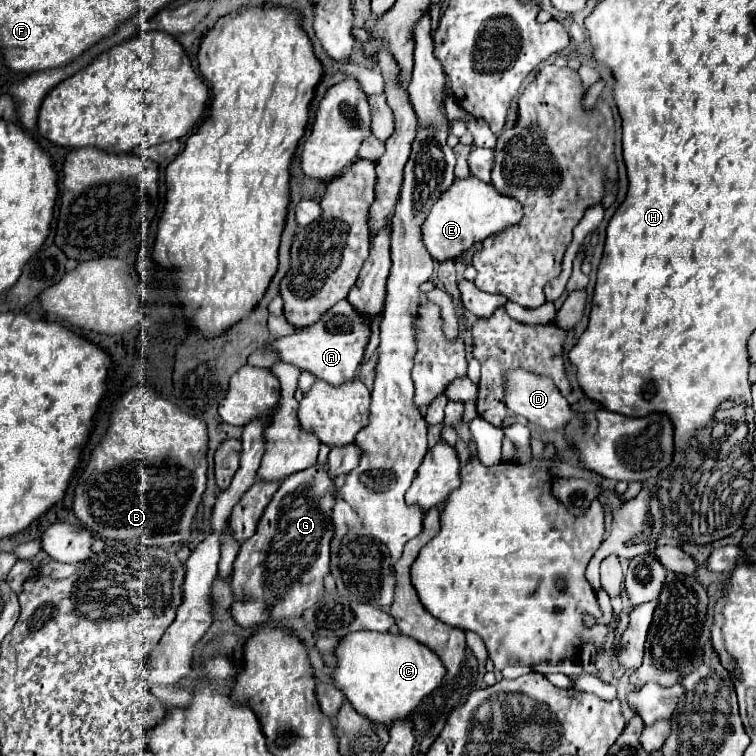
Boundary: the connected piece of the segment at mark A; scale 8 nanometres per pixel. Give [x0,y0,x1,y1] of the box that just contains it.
[265,300,371,386]

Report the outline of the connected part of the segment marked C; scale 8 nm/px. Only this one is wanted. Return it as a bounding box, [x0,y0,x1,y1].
[331,632,443,726]

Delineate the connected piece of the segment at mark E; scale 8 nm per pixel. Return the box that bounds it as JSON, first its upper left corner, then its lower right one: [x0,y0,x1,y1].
[421,176,523,262]

